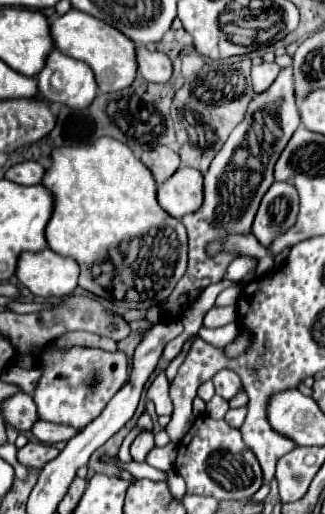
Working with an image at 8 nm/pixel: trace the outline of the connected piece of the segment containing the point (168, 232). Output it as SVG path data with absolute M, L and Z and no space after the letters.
M100 138L90 146L58 148L42 184L54 194L54 216L46 226L48 248L72 256L80 264L80 288L112 302L116 310L148 310L168 298L186 272L188 238L180 220L172 218L156 200L156 180L134 152L112 138Z

